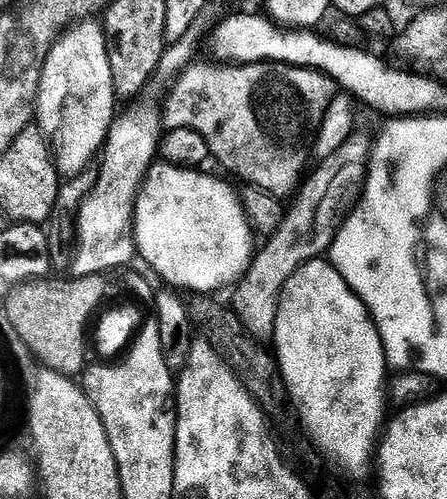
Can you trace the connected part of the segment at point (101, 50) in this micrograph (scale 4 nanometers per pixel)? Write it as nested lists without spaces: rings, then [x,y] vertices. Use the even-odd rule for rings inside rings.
[[[86,18],[71,24],[53,46],[43,67],[37,123],[49,137],[60,177],[77,176],[103,152],[107,135],[117,119],[117,93],[102,23]]]

